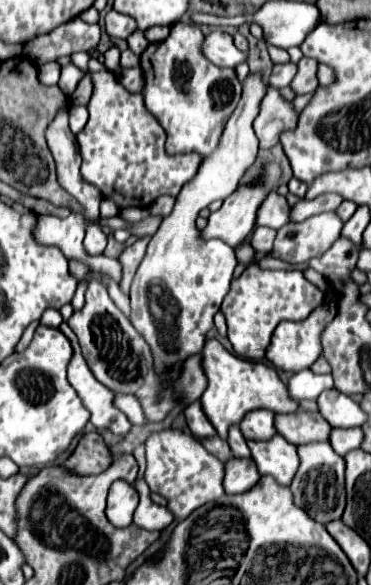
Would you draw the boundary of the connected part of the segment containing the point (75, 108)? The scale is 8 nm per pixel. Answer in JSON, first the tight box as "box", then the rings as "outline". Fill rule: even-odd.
{"box":[69,105,87,133],"outline":[[[71,105],[69,109],[69,127],[73,133],[79,133],[87,123],[87,109],[79,105]]]}

